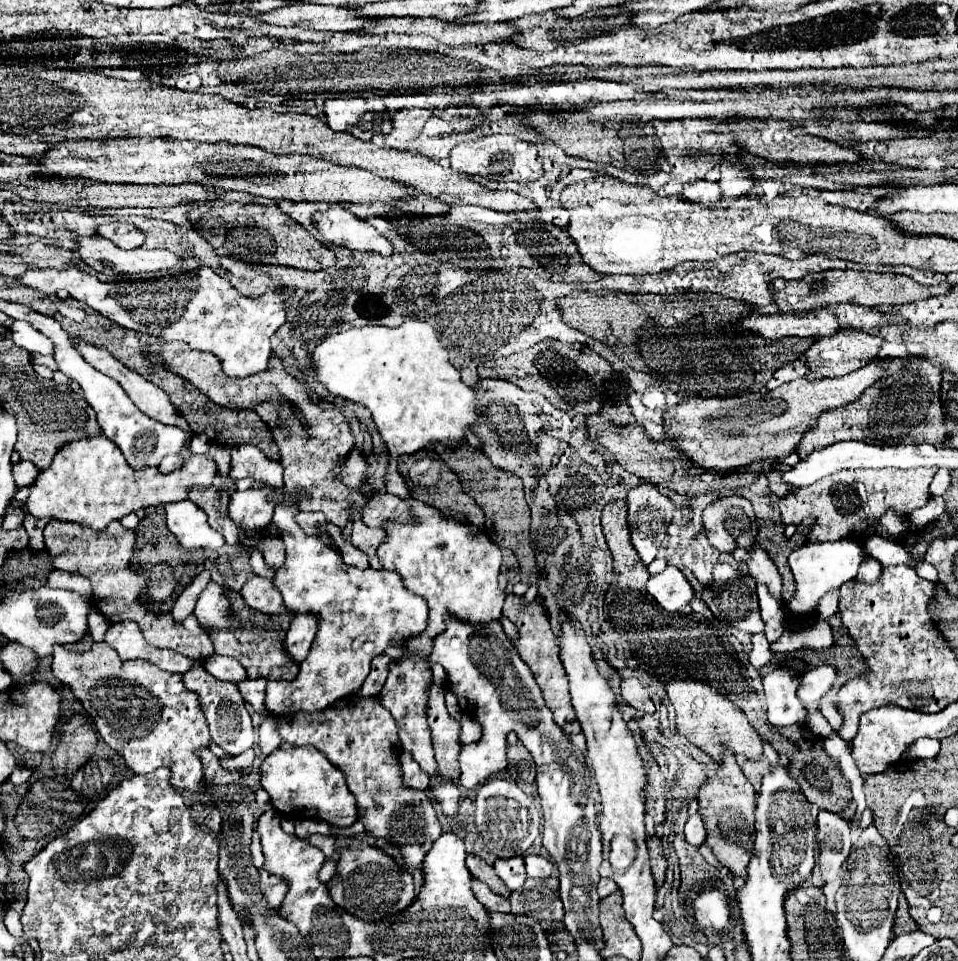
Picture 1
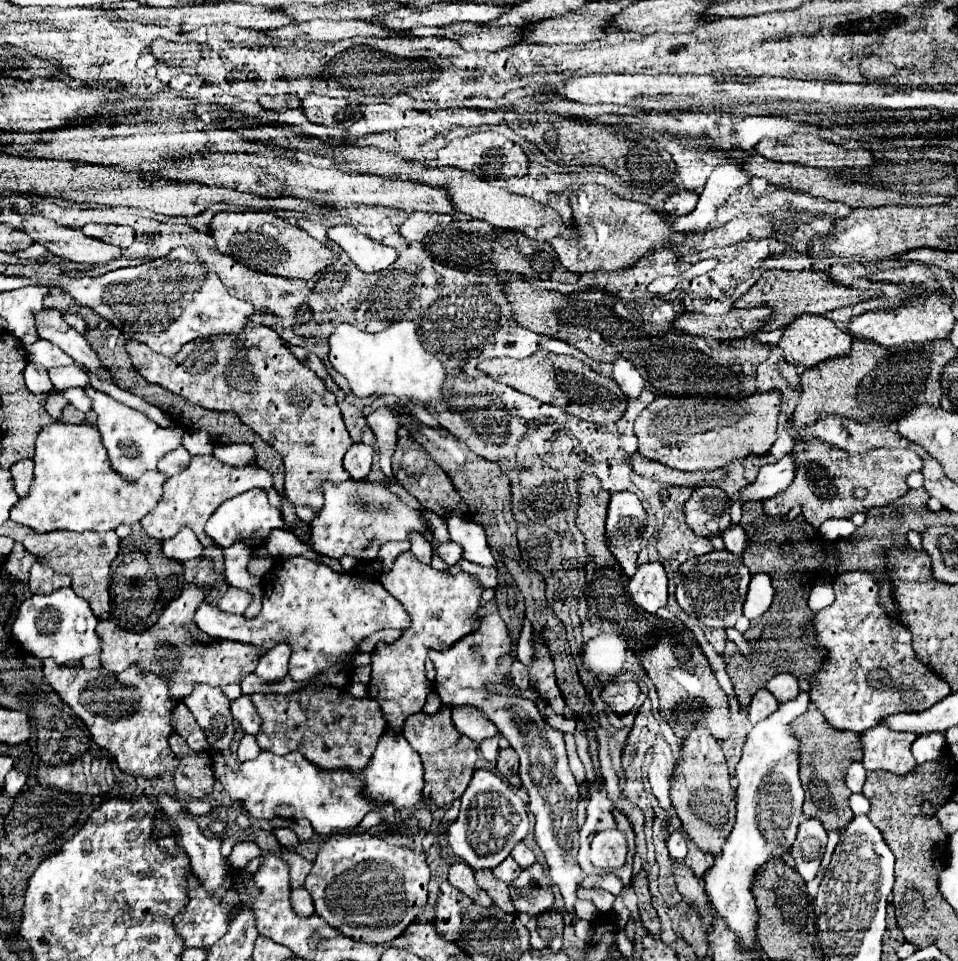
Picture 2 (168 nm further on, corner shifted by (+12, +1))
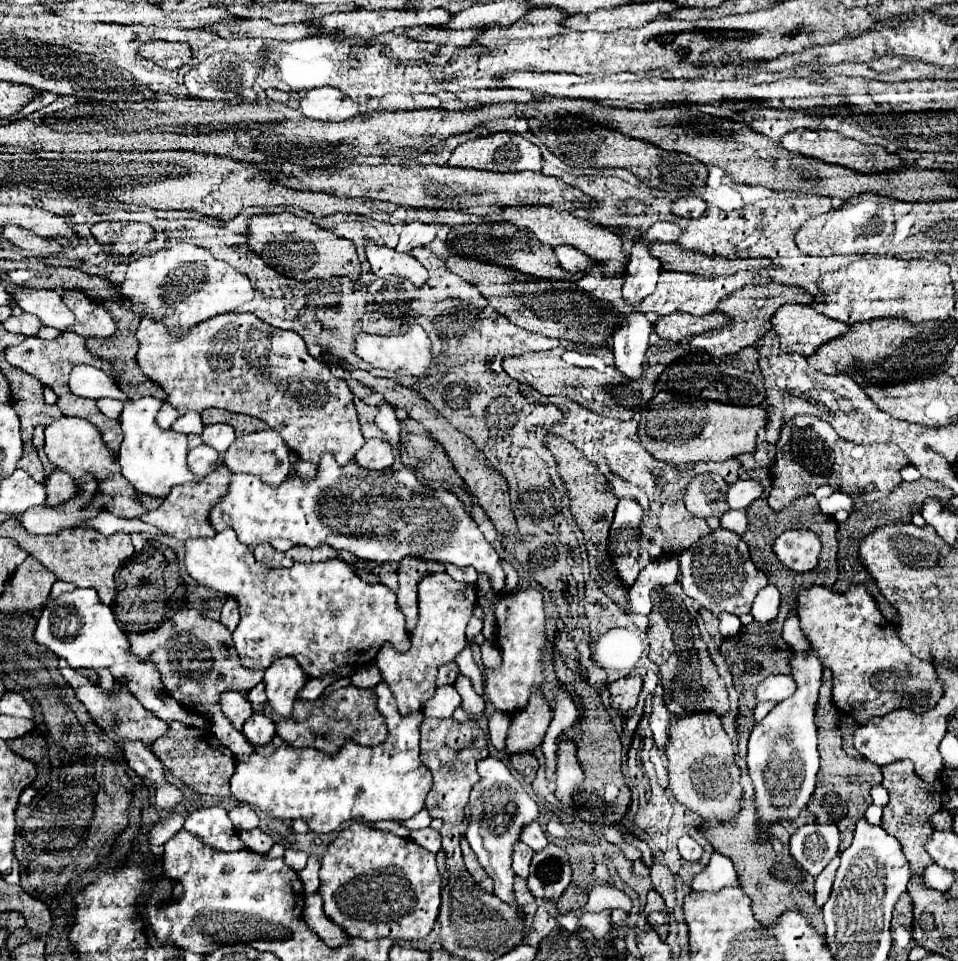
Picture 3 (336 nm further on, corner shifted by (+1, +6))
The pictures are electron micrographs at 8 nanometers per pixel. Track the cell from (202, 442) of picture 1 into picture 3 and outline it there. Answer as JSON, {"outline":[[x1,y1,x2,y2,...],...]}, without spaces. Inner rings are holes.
{"outline":[[201,444,201,446,193,448,193,450,189,450,189,454,187,454,187,464,189,464,189,470,191,470,197,478,201,478,201,476,205,476,207,472,213,472,213,470,215,470,217,458,219,458,219,462,221,462,221,456,219,456,213,448]]}

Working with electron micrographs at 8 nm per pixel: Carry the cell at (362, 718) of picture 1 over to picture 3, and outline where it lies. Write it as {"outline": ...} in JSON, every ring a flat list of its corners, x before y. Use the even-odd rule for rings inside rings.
{"outline":[[345,686,323,694,321,698,309,702,303,698,295,698,293,714,279,716,271,710,269,704,263,704,263,714,275,722,275,732,285,744,293,748,317,748,327,754,335,754,343,748,345,742,355,742,361,746,377,746,387,738,387,722,385,716,377,710,377,694,373,690,363,690,357,686]]}

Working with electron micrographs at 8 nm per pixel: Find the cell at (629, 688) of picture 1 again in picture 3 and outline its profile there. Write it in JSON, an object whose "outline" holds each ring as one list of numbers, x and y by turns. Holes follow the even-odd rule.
{"outline":[[633,676,633,678,621,678,617,682,609,684,609,694,611,694,611,706,627,712,631,708,637,706,637,698,643,690,643,680,641,676]]}

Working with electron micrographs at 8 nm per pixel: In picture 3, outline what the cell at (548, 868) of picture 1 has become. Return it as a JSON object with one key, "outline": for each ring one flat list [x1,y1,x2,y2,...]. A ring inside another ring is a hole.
{"outline":[[535,822,535,824,529,824,529,826,523,830,521,840,523,840,529,848,533,848,533,852,541,852,541,850,549,844,545,832,541,830,541,826,539,826,537,822]]}

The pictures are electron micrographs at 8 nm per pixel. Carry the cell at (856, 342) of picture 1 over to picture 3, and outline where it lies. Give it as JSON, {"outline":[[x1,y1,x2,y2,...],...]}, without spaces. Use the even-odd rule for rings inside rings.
{"outline":[[785,304,773,316,773,328,783,352,797,352,805,358,837,336,845,336,849,326,827,318,809,304]]}

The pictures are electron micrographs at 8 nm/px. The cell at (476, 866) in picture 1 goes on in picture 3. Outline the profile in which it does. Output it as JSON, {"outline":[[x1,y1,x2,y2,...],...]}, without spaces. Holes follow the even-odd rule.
{"outline":[[515,876,515,884,513,884,513,894,515,894,515,900,517,900,517,908,521,912,525,912,525,918,531,920,535,910,537,910,537,900,531,896,527,884,523,878]]}

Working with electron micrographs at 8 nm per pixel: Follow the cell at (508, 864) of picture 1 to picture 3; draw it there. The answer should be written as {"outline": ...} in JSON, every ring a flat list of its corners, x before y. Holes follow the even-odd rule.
{"outline":[[519,842,517,846,515,846,515,856,513,856,513,872,515,874,519,874,519,876,523,876,523,878,527,878,529,876,529,860,533,858,533,852,531,852,531,848,527,848,527,844,523,844,523,842]]}

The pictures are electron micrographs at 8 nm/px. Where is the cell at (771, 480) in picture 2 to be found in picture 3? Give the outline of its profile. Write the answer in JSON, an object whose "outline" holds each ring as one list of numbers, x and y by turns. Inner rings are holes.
{"outline":[[739,480,727,490,727,504,733,510,745,510,757,498,763,496,763,486,759,480]]}

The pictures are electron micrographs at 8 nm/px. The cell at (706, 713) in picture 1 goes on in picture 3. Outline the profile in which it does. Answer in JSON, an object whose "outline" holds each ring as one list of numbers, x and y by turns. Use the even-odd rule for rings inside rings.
{"outline":[[667,592,655,594,655,608,649,614,647,638,651,646,651,658,661,672,665,704,673,716,691,716,697,712,713,712,717,716,725,716,729,712,727,686,711,660,695,618,689,614,685,602,679,596]]}

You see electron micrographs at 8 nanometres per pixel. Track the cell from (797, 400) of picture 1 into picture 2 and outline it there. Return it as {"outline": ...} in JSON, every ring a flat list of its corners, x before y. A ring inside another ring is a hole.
{"outline":[[754,393,740,401,720,403,714,397,658,397,634,421,638,451,650,461,680,471,720,469,732,459,766,455,776,441,780,393]]}

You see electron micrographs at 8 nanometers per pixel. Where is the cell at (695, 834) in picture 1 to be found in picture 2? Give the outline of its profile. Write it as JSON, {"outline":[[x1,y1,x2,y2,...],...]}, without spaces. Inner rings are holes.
{"outline":[[676,831,676,833,672,833,672,835,668,837,666,845,668,845,668,853,670,853,670,857,672,857,672,859,676,859,676,861,682,861,682,859,686,857,686,853,688,853,686,839,684,839,678,831]]}

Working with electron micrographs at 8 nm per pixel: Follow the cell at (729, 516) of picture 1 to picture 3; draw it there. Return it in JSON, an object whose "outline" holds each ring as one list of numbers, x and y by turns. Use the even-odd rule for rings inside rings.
{"outline":[[699,474,691,480,685,490,685,506,693,516,699,518,721,518,729,512,727,506,729,484,717,474]]}

